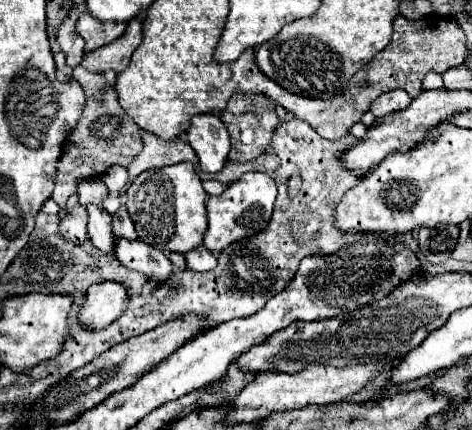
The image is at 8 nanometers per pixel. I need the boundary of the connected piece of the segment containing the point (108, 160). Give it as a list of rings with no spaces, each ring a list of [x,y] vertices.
[[[81,65],[73,69],[73,77],[81,84],[85,91],[85,109],[75,125],[75,129],[67,135],[67,141],[63,145],[59,163],[57,163],[57,175],[55,175],[55,189],[51,199],[63,209],[67,199],[77,193],[77,183],[83,179],[95,179],[101,177],[109,167],[123,165],[127,167],[133,157],[143,149],[141,129],[137,123],[125,115],[117,101],[117,93],[113,87],[107,87],[102,74],[89,73]]]

